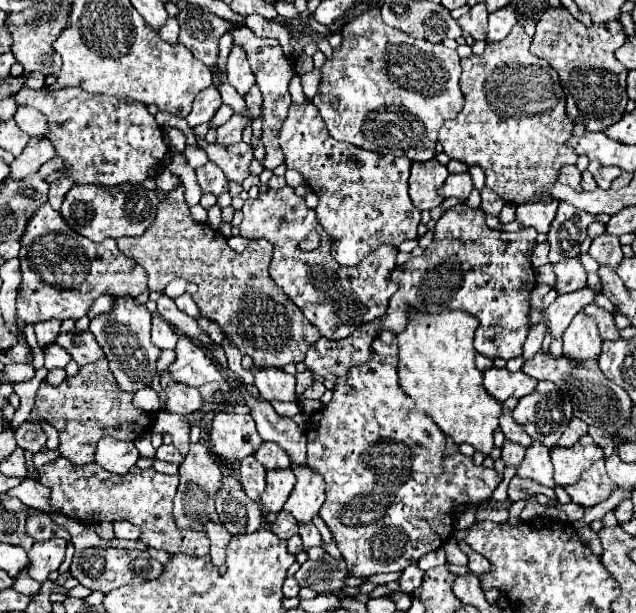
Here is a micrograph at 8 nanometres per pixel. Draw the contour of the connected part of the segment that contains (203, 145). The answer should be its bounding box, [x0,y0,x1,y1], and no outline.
[198,137,254,183]

